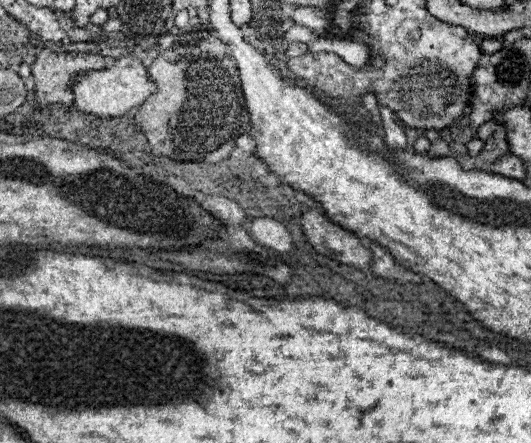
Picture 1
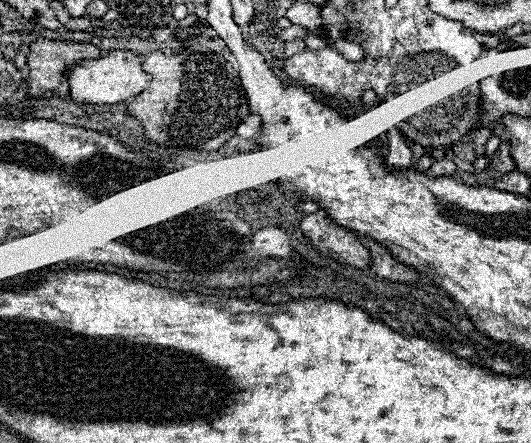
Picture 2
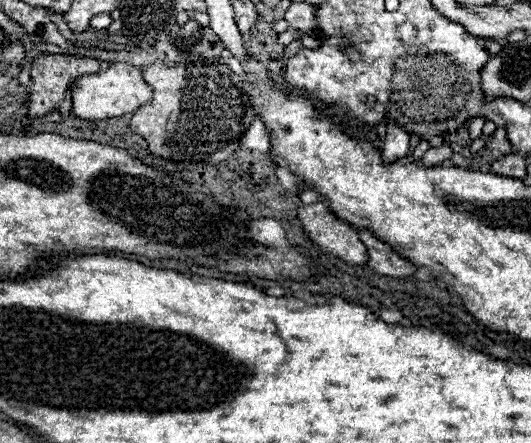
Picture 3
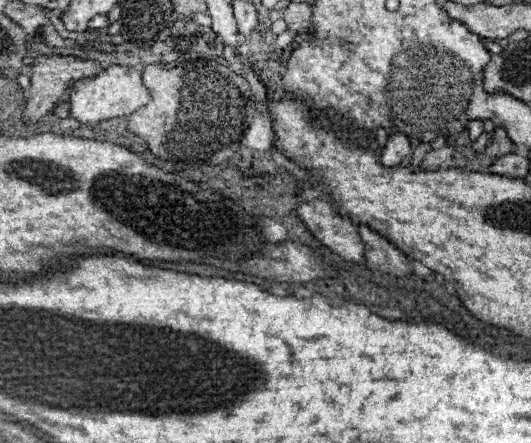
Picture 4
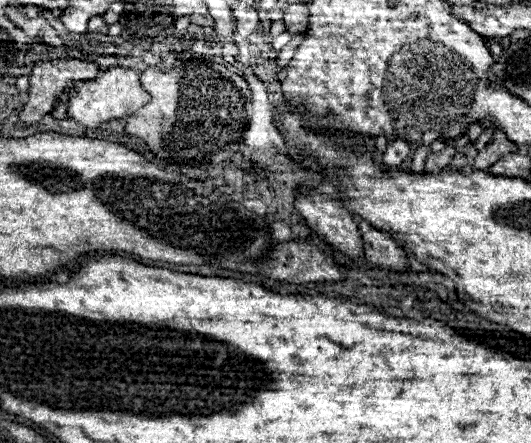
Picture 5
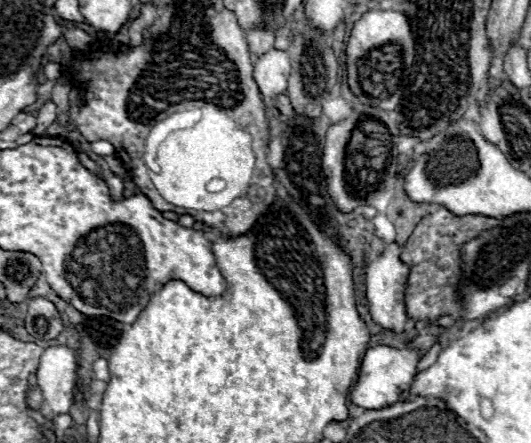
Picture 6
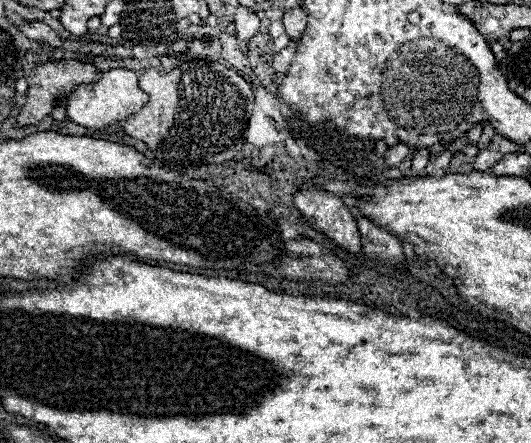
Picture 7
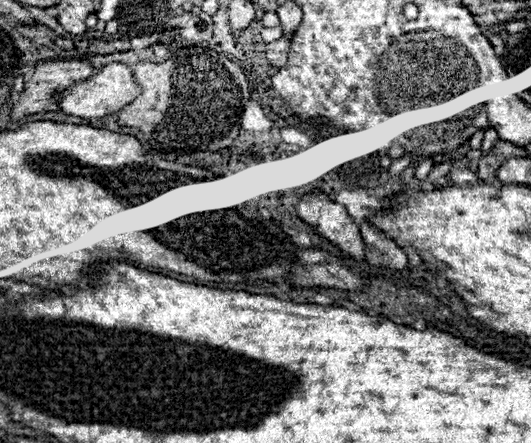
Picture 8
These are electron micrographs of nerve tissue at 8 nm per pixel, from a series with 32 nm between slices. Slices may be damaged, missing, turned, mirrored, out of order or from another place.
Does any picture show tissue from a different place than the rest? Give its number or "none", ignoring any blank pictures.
6

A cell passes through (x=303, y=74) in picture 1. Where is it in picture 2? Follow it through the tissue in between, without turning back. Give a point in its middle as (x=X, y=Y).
(x=424, y=66)

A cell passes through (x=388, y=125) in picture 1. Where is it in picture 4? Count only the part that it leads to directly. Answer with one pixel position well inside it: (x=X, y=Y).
(x=397, y=148)

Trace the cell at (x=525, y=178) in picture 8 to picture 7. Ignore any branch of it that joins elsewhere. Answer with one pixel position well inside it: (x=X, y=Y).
(x=511, y=165)

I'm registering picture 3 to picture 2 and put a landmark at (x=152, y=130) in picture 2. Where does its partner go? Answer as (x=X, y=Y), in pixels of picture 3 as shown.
(x=156, y=143)

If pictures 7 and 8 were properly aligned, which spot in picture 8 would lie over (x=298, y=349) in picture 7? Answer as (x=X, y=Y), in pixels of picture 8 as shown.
(x=301, y=356)

